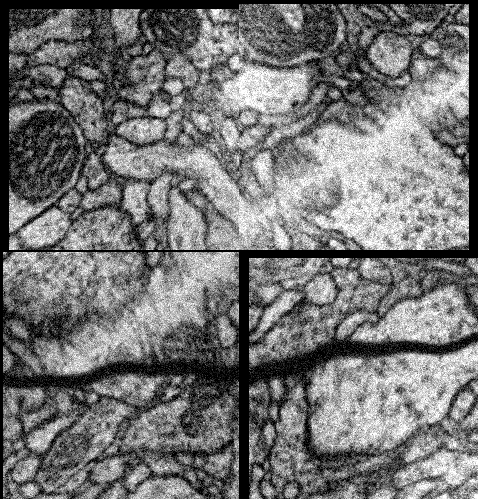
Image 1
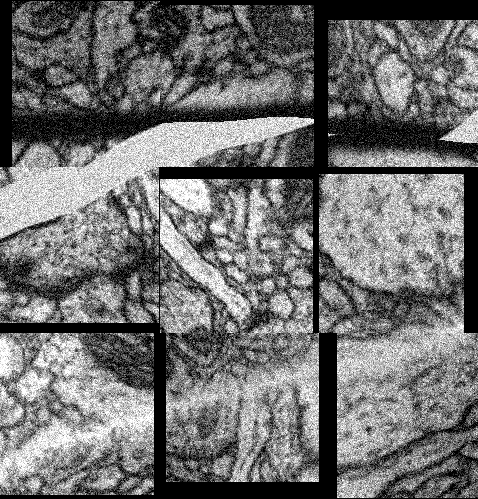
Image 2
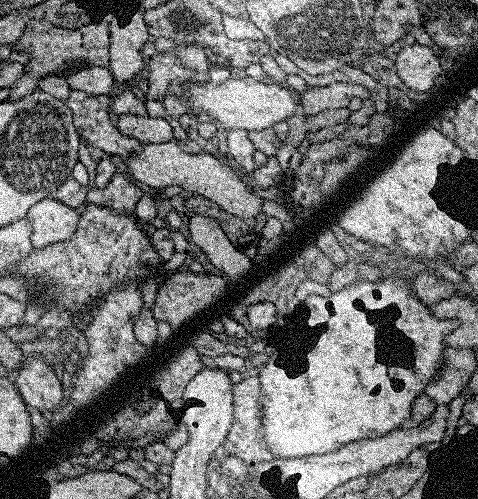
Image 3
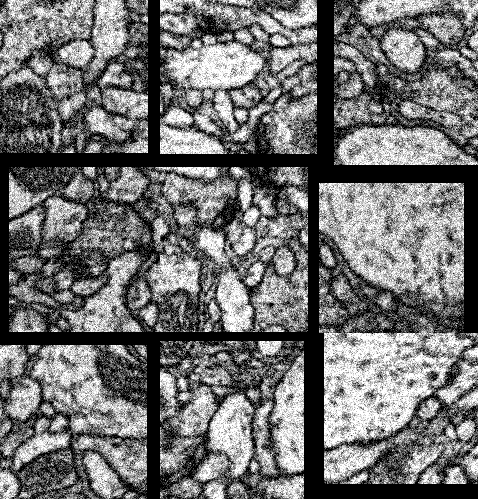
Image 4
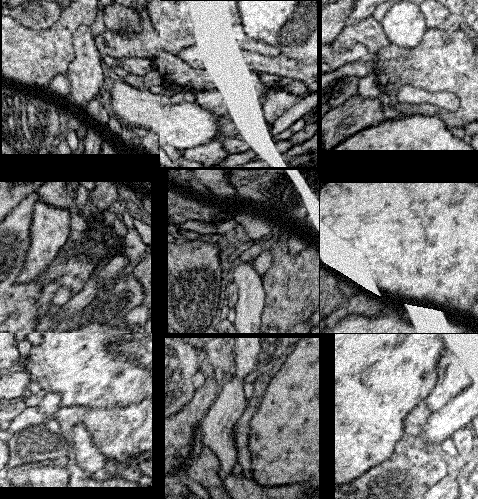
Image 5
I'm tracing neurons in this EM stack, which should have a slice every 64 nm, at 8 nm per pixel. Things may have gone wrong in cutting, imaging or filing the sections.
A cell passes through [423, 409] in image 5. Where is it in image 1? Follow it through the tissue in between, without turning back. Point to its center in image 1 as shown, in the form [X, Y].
[464, 403]

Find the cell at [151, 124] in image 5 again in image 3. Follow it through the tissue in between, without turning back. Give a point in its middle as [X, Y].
[245, 103]

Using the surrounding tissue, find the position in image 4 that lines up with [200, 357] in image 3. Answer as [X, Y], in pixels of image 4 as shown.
[219, 388]

